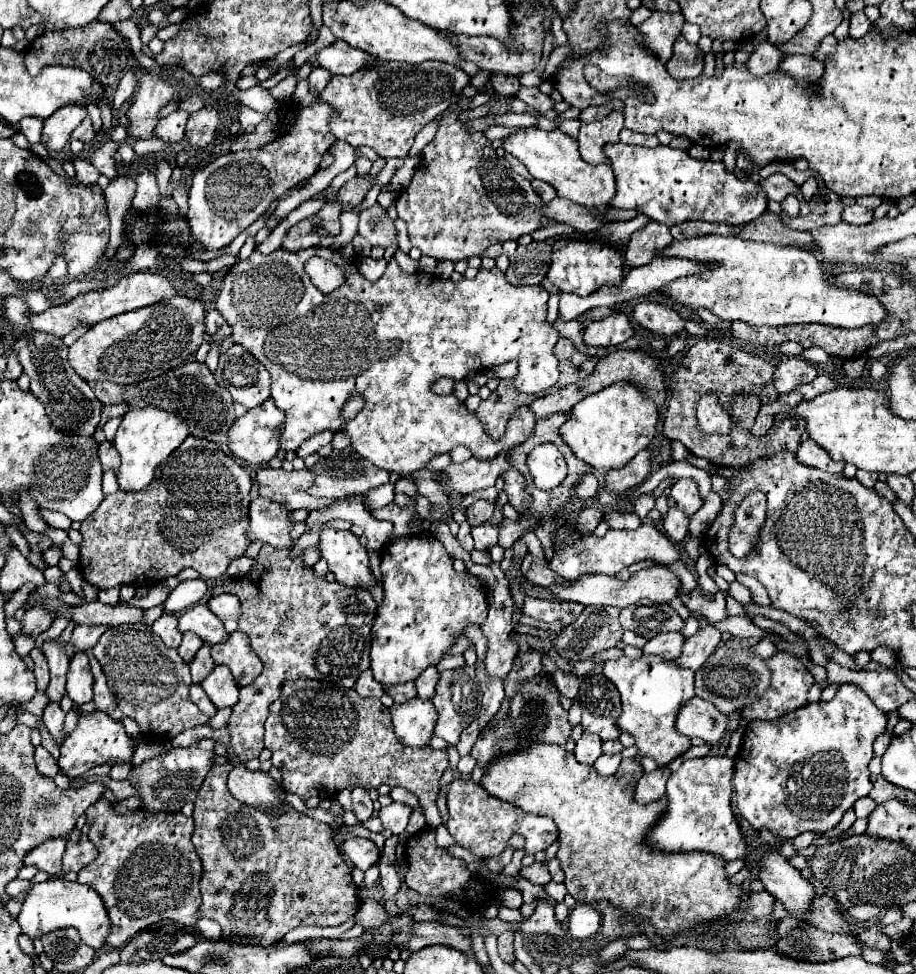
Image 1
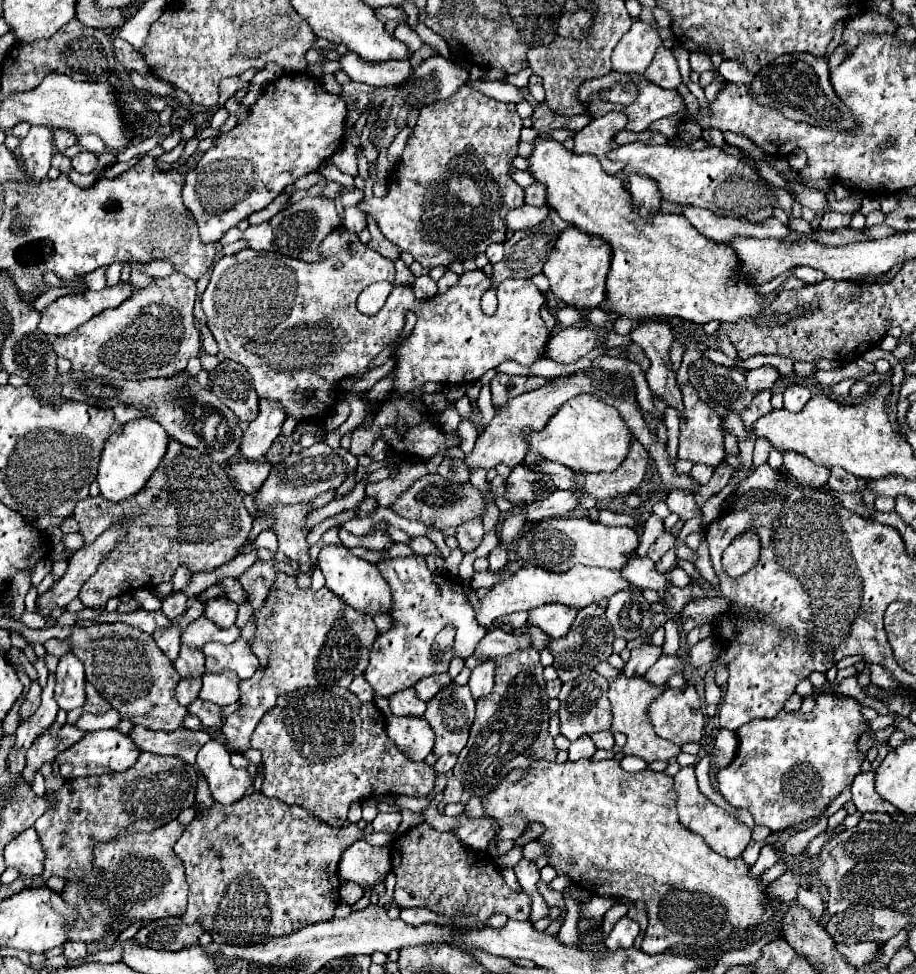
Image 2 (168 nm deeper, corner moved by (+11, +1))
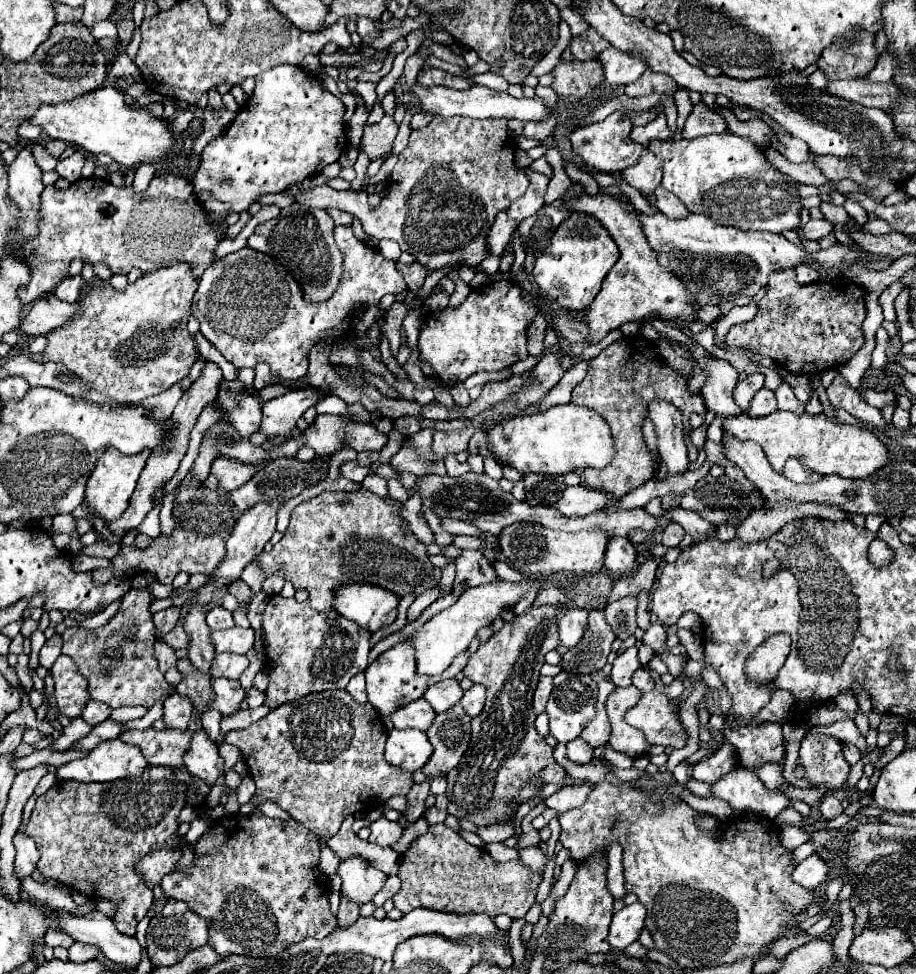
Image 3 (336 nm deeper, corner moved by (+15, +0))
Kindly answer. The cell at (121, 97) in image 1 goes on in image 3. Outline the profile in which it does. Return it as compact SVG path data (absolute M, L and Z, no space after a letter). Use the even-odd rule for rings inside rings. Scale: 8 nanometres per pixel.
M179 111L172 122L172 130L175 133L182 133L187 130L189 124L194 119L194 114L191 111Z

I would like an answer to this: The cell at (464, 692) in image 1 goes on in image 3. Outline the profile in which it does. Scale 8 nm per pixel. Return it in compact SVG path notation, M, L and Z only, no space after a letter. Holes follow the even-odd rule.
M456 703L452 709L448 709L448 713L436 715L426 735L434 745L434 753L422 769L424 775L430 777L436 773L448 773L460 763L460 757L468 747L470 741L468 713L464 713L462 705Z

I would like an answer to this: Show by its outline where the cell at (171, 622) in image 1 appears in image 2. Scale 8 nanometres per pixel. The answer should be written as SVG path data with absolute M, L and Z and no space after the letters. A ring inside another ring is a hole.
M174 624L172 628L168 628L168 632L156 632L154 634L154 640L160 646L160 650L172 662L178 658L178 652L180 652L180 632L178 632L178 624Z

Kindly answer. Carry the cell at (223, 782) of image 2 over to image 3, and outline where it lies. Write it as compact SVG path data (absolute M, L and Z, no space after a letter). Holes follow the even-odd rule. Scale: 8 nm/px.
M204 729L194 731L190 751L184 755L184 765L208 787L214 787L216 781L224 775L224 759L218 755L216 743L208 739Z

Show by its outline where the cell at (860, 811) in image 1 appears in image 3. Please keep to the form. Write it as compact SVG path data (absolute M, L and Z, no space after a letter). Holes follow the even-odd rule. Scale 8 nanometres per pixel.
M826 795L820 803L820 813L824 815L824 819L834 819L836 815L840 815L844 809L842 809L842 803L836 795Z

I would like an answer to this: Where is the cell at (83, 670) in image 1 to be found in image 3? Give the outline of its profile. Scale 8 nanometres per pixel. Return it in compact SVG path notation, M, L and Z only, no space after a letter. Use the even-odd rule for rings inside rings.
M60 655L54 667L50 669L50 673L56 681L54 697L58 703L58 711L70 719L78 717L82 709L86 707L86 701L90 699L90 695L86 691L88 687L86 687L84 677L76 669L76 663L70 657Z

